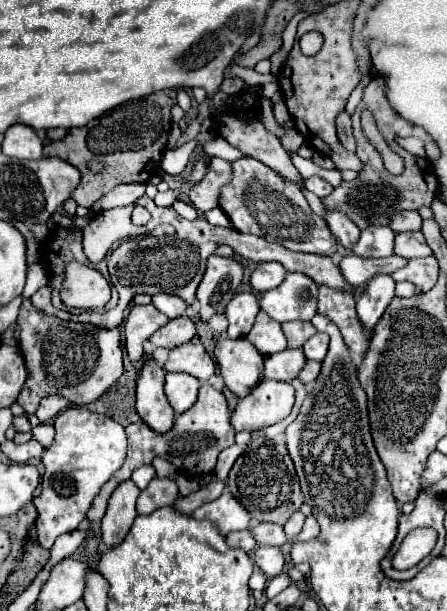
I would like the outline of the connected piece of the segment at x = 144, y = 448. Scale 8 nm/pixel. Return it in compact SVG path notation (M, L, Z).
M202 384L196 404L176 418L174 428L170 432L158 434L150 426L146 426L144 422L136 422L136 424L130 424L126 428L126 434L128 434L128 458L126 458L124 466L118 472L114 472L114 476L102 486L102 490L94 498L90 510L88 510L90 528L98 528L100 526L100 520L102 520L102 516L106 512L110 494L122 482L126 482L130 478L132 470L136 470L140 466L148 466L148 464L152 464L152 460L156 456L160 456L164 460L170 458L170 462L178 470L186 470L186 472L190 472L194 476L206 476L206 474L214 472L218 454L224 448L228 448L228 446L234 444L234 434L236 432L230 426L230 410L228 410L224 394L220 390L214 390L210 384Z

